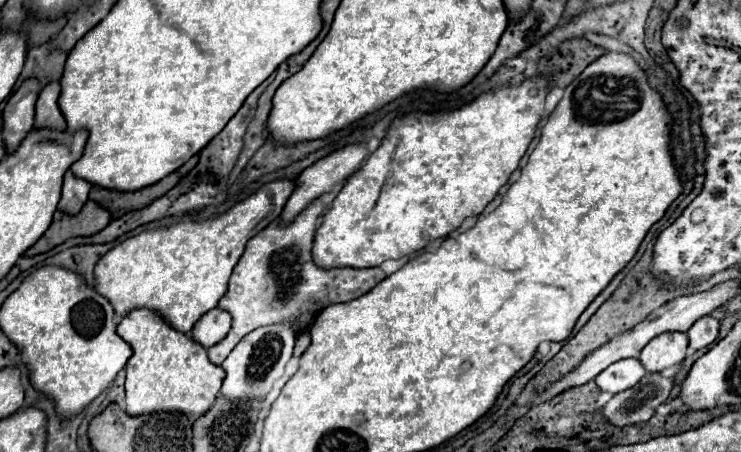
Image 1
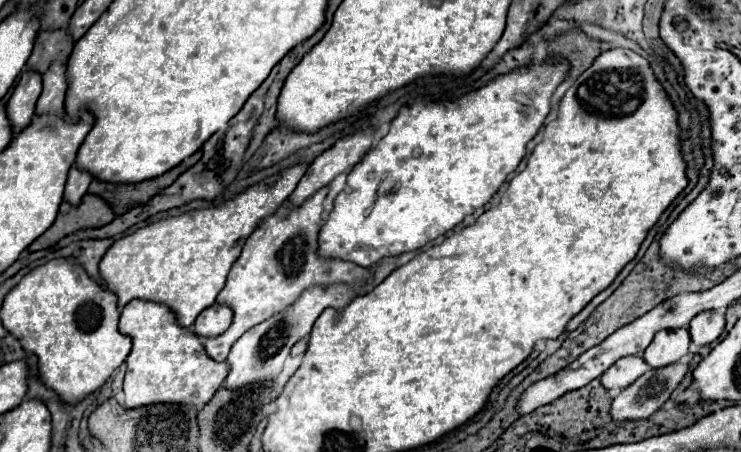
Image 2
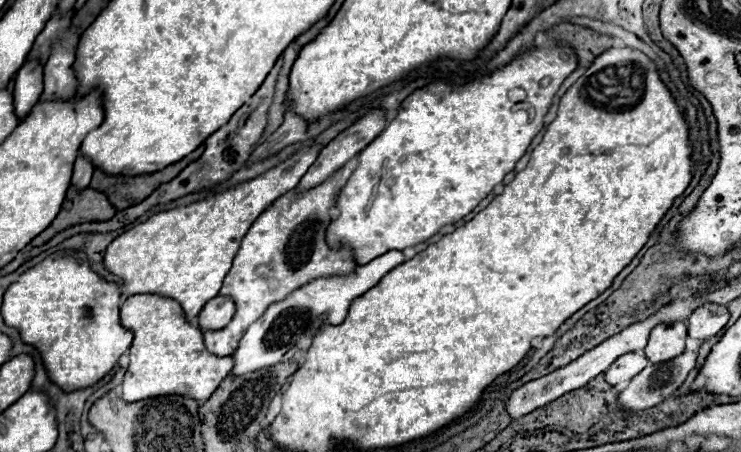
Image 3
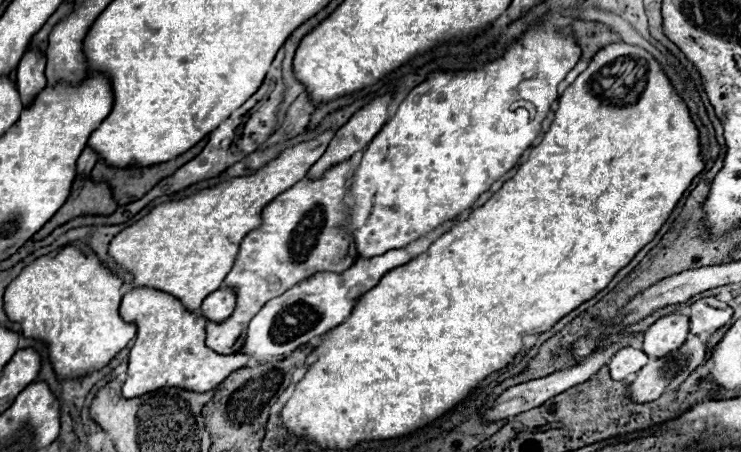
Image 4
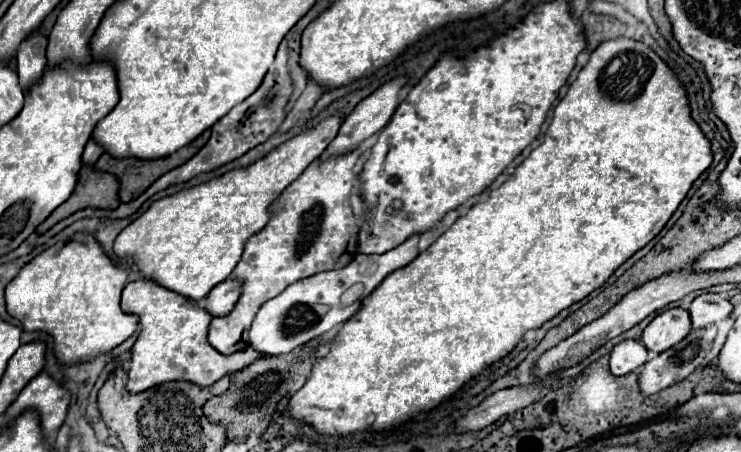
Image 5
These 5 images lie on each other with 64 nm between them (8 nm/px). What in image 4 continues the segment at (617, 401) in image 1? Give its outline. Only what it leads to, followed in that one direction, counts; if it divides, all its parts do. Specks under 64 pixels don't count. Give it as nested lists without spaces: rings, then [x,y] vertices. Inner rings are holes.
[[[700,334],[700,336],[690,336],[684,346],[680,346],[680,350],[672,352],[672,354],[666,354],[664,358],[652,358],[634,378],[632,386],[630,386],[630,396],[634,402],[638,404],[644,404],[644,402],[652,402],[656,398],[660,398],[664,392],[670,392],[670,390],[676,390],[690,374],[692,370],[704,360],[704,354],[706,354],[706,344],[710,340],[712,334]]]

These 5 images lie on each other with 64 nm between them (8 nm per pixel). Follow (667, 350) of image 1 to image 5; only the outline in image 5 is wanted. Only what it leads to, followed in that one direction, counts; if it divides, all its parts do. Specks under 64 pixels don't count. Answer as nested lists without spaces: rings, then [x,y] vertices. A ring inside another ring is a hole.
[[[670,308],[658,314],[642,332],[642,342],[650,352],[662,352],[678,344],[690,330],[690,314],[684,308]]]

